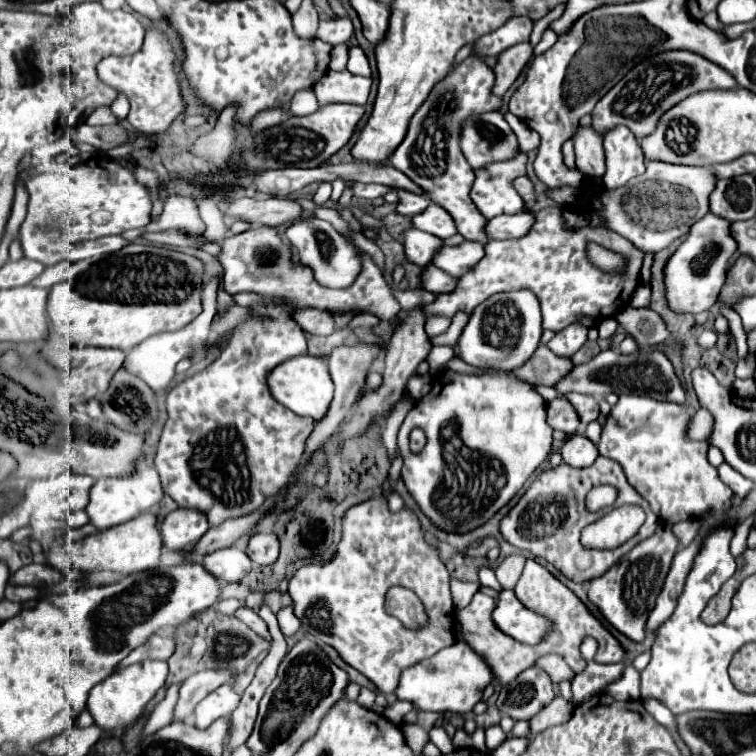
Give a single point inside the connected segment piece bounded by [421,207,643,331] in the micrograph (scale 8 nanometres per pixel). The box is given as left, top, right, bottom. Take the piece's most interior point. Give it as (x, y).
(550, 261)

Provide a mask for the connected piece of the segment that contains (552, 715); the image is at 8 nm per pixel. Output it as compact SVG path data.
M555 697L547 707L543 707L531 721L529 721L529 733L531 735L537 735L541 731L545 731L547 727L553 727L553 725L561 725L565 723L573 713L573 707L563 699L563 697Z

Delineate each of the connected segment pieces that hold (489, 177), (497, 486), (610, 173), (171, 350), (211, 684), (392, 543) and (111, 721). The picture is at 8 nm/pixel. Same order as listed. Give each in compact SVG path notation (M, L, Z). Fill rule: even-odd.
M521 151L515 159L493 163L489 169L475 171L475 183L471 189L471 199L485 219L493 219L503 213L519 213L525 203L521 195L513 189L511 181L525 175L527 155Z
M495 371L493 375L459 375L459 373L441 373L439 379L433 382L431 391L419 399L415 403L415 407L409 411L407 419L403 421L401 429L399 429L399 437L397 437L397 443L399 443L399 449L401 449L401 455L403 455L403 469L401 469L401 477L409 489L409 493L415 497L415 501L419 503L421 511L441 529L447 529L447 531L457 531L457 533L465 533L465 531L471 531L479 525L483 525L485 521L489 521L503 505L507 505L515 495L517 491L525 485L525 481L529 479L529 475L545 461L545 457L549 455L551 451L551 433L553 429L547 425L547 415L545 415L545 399L525 381L519 381L517 377L513 377L511 373L501 373L501 371ZM413 429L421 429L425 435L427 435L427 445L423 447L421 453L411 453L409 451L409 433Z
M613 127L603 137L605 147L605 163L607 171L603 175L605 189L617 189L625 185L631 177L641 175L645 171L643 151L639 147L637 137L627 127Z
M211 277L205 287L203 287L203 311L197 319L193 319L193 323L189 323L185 329L175 331L175 333L161 333L155 337L145 339L143 343L139 343L137 347L127 351L127 359L123 363L123 367L127 367L127 371L131 371L133 375L137 375L139 379L143 379L153 391L161 391L169 387L171 379L173 379L173 367L179 363L179 357L189 357L189 353L195 353L201 343L207 339L209 335L209 323L217 311L217 303L215 303L215 295L219 289L216 277Z
M201 671L185 679L185 683L179 689L179 699L175 703L173 719L175 721L187 721L195 709L195 705L209 695L209 691L217 689L219 685L227 683L229 671Z
M383 495L371 497L363 503L349 507L341 519L341 541L335 549L335 555L329 563L309 563L297 569L297 573L289 581L289 595L293 599L293 609L301 627L331 645L345 663L355 667L367 679L371 679L381 693L393 693L399 675L411 663L419 663L435 655L439 649L455 643L453 627L455 627L455 605L449 591L449 571L439 557L439 549L425 541L425 533L413 509L403 507L393 513L387 507L387 499ZM391 585L401 585L413 589L415 595L423 601L425 613L433 619L433 623L425 623L417 629L405 627L397 617L385 613L385 593Z
M143 661L137 665L129 665L121 671L115 671L99 685L95 685L87 699L87 711L93 715L95 725L105 733L113 729L127 729L143 715L145 705L155 697L155 693L165 685L167 663L165 661Z

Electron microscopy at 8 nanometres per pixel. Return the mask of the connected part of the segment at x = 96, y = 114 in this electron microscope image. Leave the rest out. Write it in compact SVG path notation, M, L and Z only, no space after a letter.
M101 107L101 109L93 111L87 119L87 125L99 125L99 127L101 125L115 125L115 123L117 123L117 119L111 115L109 107Z

